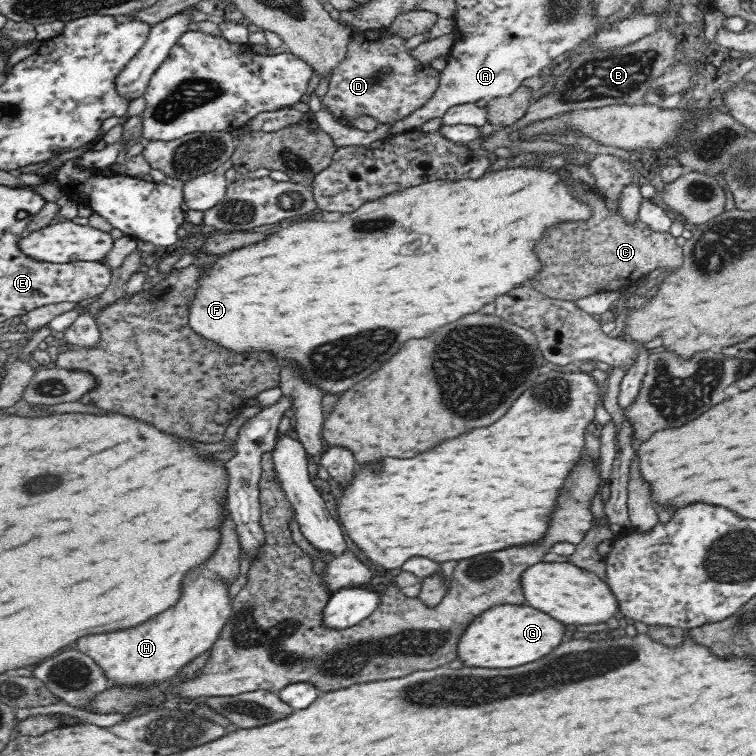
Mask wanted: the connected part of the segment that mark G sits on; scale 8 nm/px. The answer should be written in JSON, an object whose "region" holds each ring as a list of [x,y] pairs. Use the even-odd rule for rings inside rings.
{"region":[[[496,605],[467,626],[457,646],[457,658],[470,668],[516,668],[550,654],[564,636],[564,624],[530,605]]]}

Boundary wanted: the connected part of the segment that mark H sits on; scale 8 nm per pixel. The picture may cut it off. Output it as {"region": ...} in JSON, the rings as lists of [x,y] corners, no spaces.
{"region":[[[202,568],[192,570],[184,578],[180,602],[157,614],[142,626],[132,630],[118,630],[112,634],[86,634],[76,642],[76,648],[92,657],[111,686],[147,687],[171,682],[178,670],[219,639],[219,634],[231,613],[229,586],[220,578],[210,578]]]}

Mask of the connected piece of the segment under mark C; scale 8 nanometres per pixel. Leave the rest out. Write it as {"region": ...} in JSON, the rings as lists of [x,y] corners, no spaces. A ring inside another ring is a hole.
{"region":[[[574,185],[571,194],[587,202],[591,208],[591,217],[585,221],[566,222],[566,224],[562,222],[548,228],[548,234],[536,244],[536,256],[541,262],[541,267],[534,278],[527,280],[531,288],[557,300],[576,302],[580,298],[598,292],[628,289],[641,277],[654,272],[656,268],[676,270],[682,264],[683,248],[676,243],[676,237],[669,231],[652,231],[640,218],[637,224],[628,225],[618,210],[608,209],[604,195],[594,191],[584,191],[580,185]]]}

